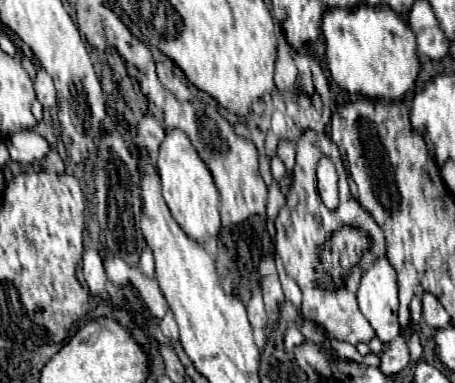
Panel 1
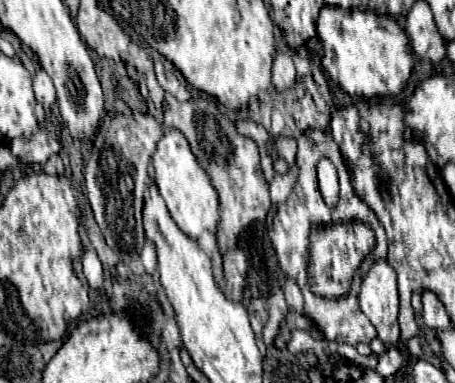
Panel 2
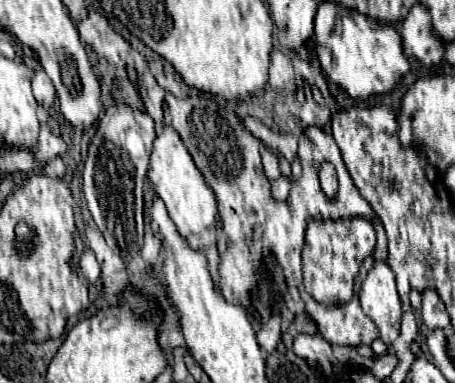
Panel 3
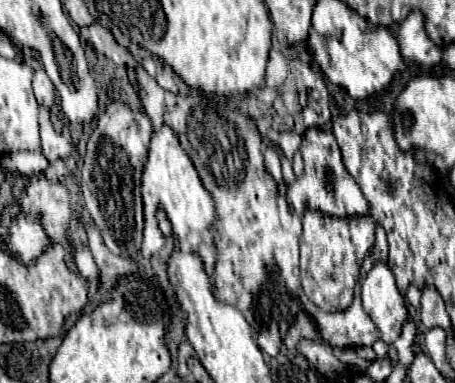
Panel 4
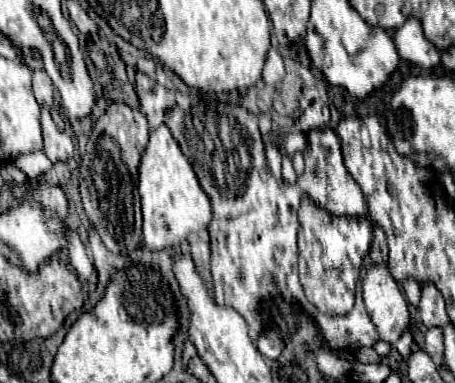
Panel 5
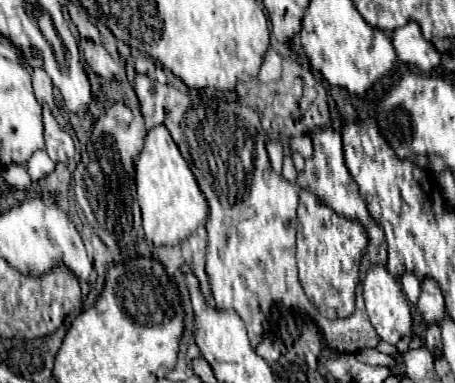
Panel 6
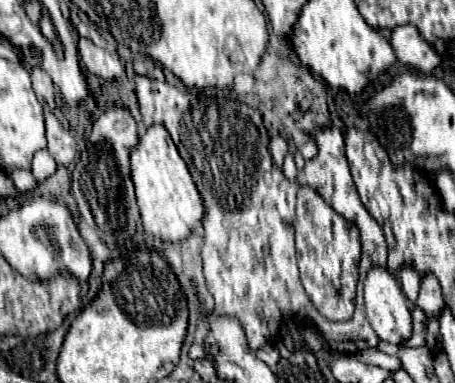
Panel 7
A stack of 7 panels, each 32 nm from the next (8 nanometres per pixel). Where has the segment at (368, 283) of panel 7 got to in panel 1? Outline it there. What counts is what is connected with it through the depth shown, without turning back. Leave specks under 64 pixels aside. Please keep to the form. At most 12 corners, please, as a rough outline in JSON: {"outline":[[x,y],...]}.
{"outline":[[374,260],[358,306],[384,344],[398,338],[396,270]]}

